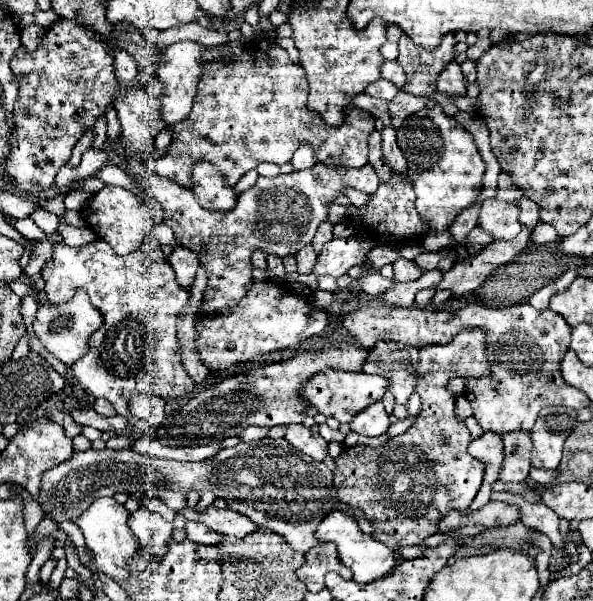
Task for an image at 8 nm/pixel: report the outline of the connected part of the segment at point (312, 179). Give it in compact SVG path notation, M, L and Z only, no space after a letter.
M126 158L126 168L162 204L164 224L174 230L180 244L198 254L200 264L206 268L208 288L204 296L208 300L204 308L208 312L232 306L246 294L252 283L250 264L256 248L266 254L278 254L280 258L296 254L302 246L312 242L318 224L328 220L326 208L334 196L342 194L344 186L354 186L362 192L374 194L380 184L376 170L368 164L362 168L342 168L316 162L312 168L300 172L280 174L274 178L260 176L250 190L238 196L238 202L230 212L210 212L196 202L190 188L176 186L176 182L168 182L168 178L152 174L142 158Z

